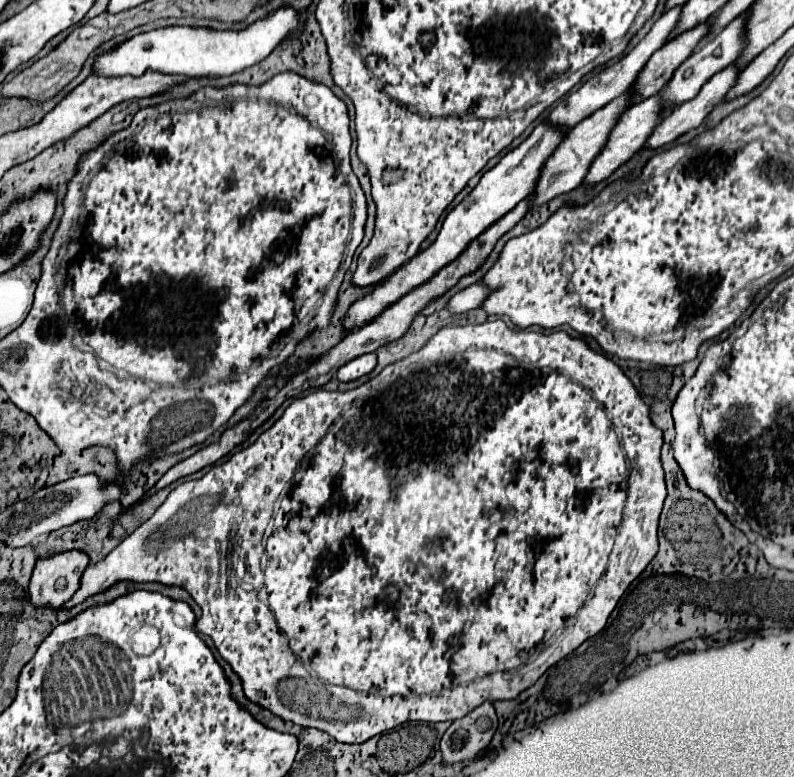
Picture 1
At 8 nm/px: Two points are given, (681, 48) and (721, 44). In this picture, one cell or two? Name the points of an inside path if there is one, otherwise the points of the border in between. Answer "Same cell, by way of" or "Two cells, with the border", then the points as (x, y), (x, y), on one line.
Two cells, with the border (662, 91), (662, 89), (666, 89), (666, 85), (670, 77), (675, 73), (675, 70), (698, 49), (700, 43), (706, 40), (707, 37)

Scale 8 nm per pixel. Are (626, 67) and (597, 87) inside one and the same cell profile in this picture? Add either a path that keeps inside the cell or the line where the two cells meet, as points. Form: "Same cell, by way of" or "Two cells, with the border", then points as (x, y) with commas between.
Same cell, by way of (609, 91)

